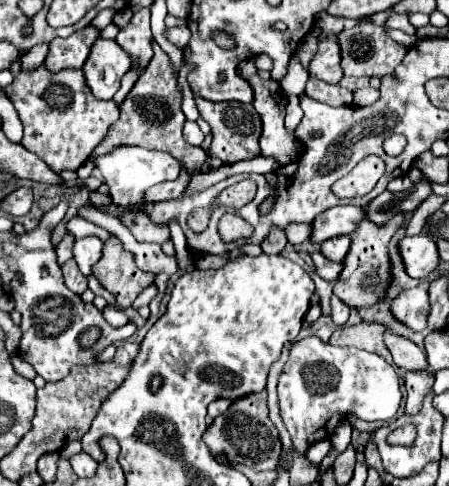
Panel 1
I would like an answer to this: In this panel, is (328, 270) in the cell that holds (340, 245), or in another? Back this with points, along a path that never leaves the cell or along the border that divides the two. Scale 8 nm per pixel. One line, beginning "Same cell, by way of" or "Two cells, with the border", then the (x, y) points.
Two cells, with the border (320, 250), (321, 253), (323, 253), (323, 255), (327, 257), (328, 260), (334, 261), (335, 263), (343, 264)

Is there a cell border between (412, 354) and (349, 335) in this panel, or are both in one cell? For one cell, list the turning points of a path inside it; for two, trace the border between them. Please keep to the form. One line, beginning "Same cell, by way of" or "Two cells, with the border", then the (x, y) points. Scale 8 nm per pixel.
Two cells, with the border (384, 328), (384, 344), (386, 345), (386, 348), (390, 351), (390, 357)

